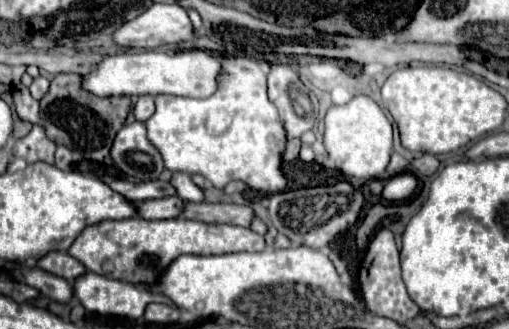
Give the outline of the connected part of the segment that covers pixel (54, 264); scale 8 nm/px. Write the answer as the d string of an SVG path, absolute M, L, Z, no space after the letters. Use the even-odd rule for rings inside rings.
M49 252L47 256L39 258L37 260L37 266L55 274L55 276L61 276L65 280L75 280L77 276L85 274L85 268L79 260L75 260L73 256L69 256L67 252Z

